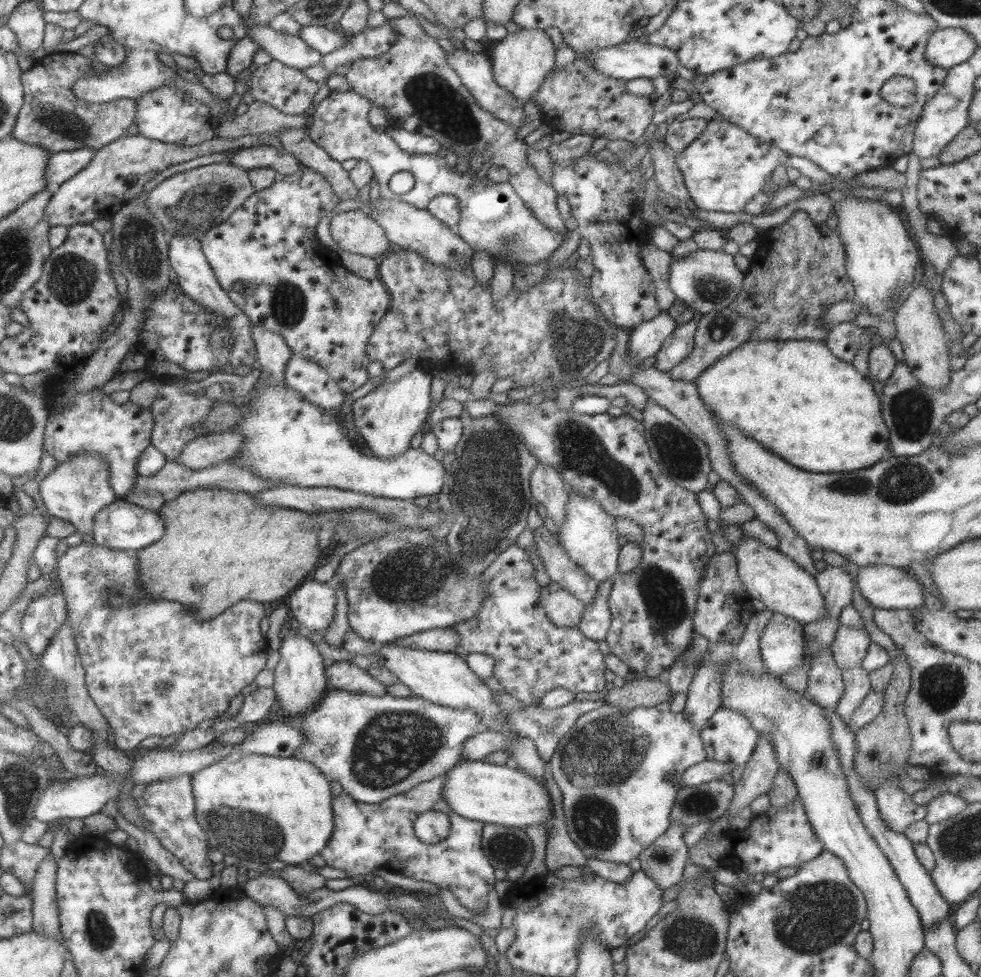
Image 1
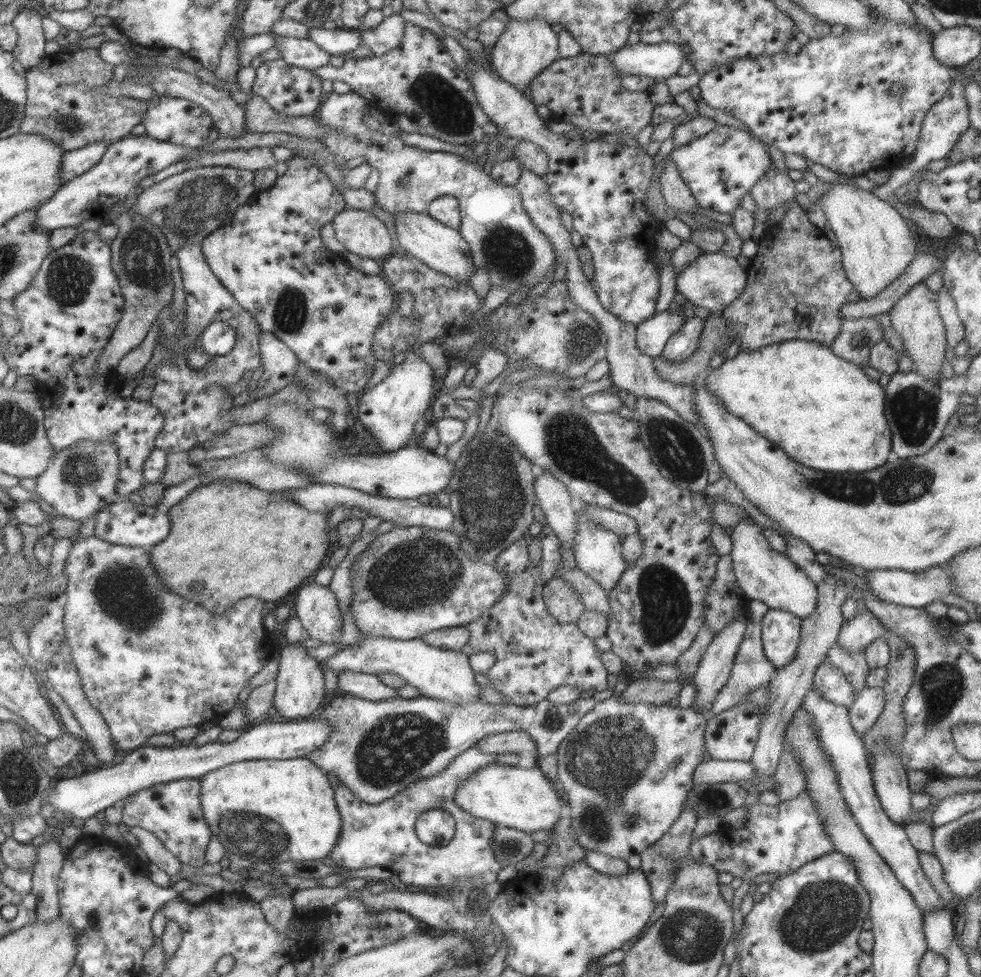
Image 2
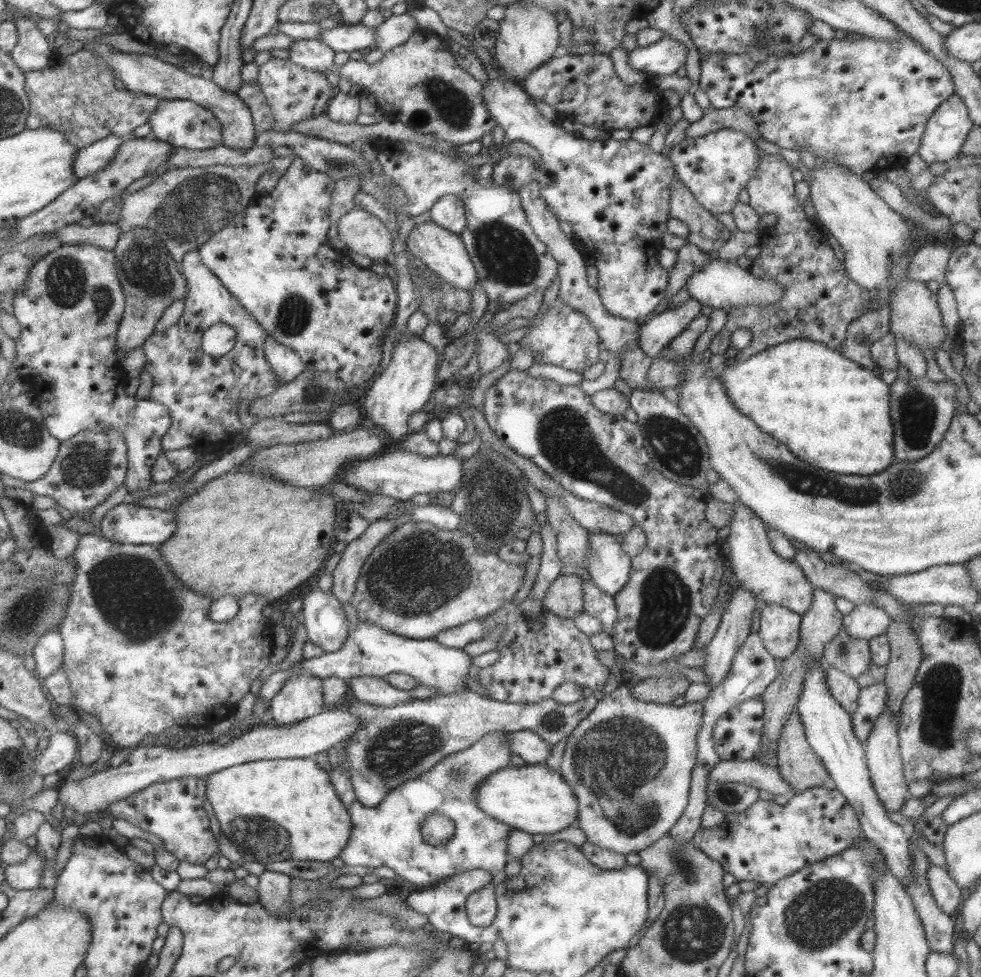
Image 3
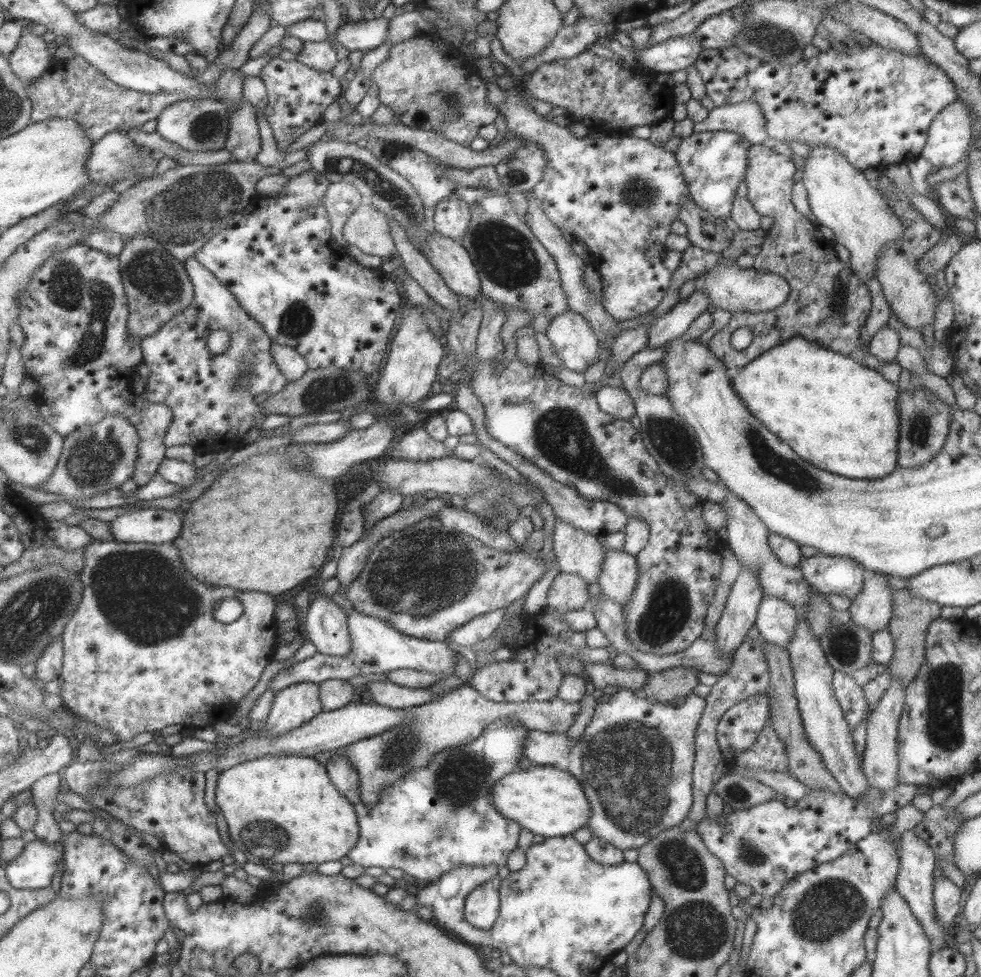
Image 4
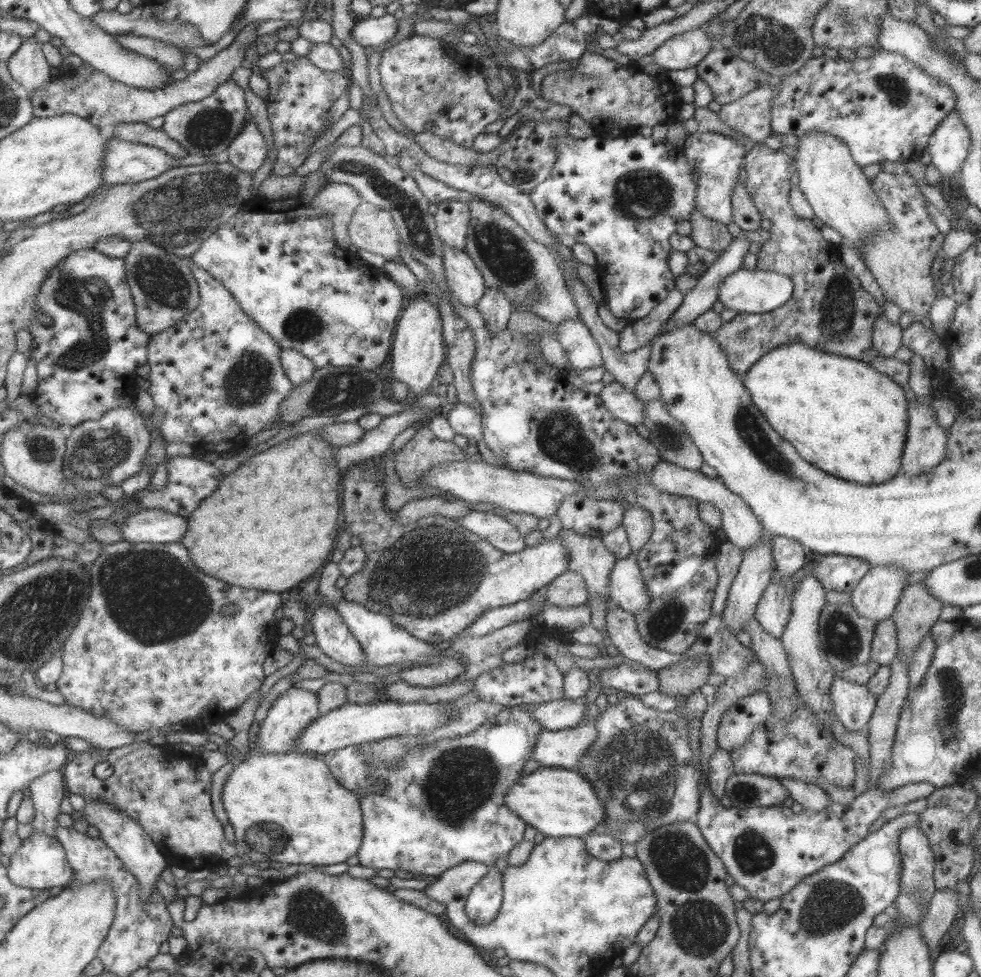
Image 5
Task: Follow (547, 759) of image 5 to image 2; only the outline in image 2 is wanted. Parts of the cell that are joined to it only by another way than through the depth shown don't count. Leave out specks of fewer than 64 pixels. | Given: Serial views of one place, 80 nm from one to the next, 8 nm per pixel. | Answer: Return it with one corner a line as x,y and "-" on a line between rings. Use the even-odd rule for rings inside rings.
522,731
491,733
482,736
473,747
485,754
514,752
519,757
539,758
535,743

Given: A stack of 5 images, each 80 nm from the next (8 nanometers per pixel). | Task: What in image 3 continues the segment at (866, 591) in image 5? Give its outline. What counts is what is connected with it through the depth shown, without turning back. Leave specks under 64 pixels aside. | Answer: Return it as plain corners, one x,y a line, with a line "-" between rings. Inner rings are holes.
864,602
842,615
842,629
853,639
871,641
883,635
891,622
888,614
874,602

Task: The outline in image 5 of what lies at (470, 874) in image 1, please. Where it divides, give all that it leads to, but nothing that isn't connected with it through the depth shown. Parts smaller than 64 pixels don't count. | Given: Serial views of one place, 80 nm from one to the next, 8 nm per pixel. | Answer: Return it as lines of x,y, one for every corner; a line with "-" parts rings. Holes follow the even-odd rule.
515,706
506,710
505,713
499,712
496,716
488,719
483,725
479,726
473,732
466,734
465,736
458,736
457,738
440,738
426,744
418,744
414,748
410,748
402,760
398,760
396,764
392,766
384,766
382,762
368,762
364,758
364,754
360,752
358,745
344,746
337,750
326,752
321,756
321,759
327,765
331,777
337,781
339,787
347,789
353,795
358,798
358,803
362,814
362,839
358,849
356,850
358,864
361,866
367,866
373,869
389,868
389,870
400,870
402,872
412,872
412,874
423,874
423,876
438,877
441,873
451,868
456,864
462,862
482,862
483,864
494,864
496,858
506,858
509,854
509,850
521,842
524,828
526,824
521,820
514,812
511,812
503,802
503,795
509,789
509,786
515,784
515,780
521,775
521,768
523,762
530,759
531,751
534,748
537,735
543,730
529,715
529,706
-
379,785
385,785
383,790
375,790
371,792
371,789
377,789

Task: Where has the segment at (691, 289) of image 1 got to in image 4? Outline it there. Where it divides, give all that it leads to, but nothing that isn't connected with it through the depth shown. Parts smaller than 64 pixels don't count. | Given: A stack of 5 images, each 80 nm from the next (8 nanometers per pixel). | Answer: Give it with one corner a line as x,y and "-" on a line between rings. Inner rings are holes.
736,262
728,263
717,263
709,272
699,276
702,279
702,285
700,288
703,289
703,293
707,295
709,303
712,304
715,309
721,309
729,313
741,312
747,310
747,312
770,312
773,308
781,306
788,298
790,288
788,287
787,281
782,275
771,274
770,272
759,272
753,268
746,269
740,267

